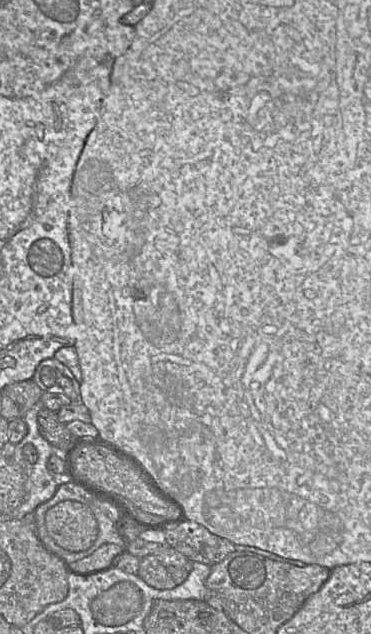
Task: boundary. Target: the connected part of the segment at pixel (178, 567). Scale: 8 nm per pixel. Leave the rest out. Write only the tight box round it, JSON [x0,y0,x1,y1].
[138,549,193,589]

